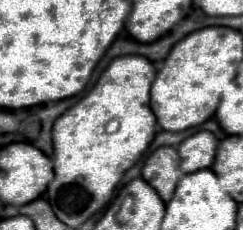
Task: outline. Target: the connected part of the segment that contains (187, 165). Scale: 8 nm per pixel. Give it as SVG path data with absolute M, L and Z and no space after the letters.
M200 130L194 136L186 138L178 146L180 170L188 174L188 172L210 168L212 166L212 158L216 156L216 146L218 146L218 140L208 130Z

